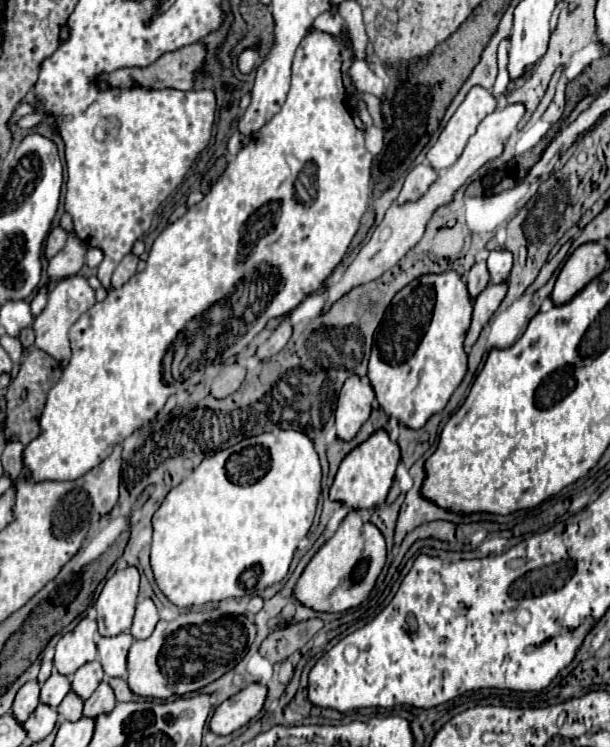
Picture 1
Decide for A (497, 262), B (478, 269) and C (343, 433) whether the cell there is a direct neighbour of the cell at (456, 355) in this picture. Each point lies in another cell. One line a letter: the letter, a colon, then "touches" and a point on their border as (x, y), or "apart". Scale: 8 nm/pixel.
A: apart
B: touches (467, 290)
C: touches (371, 387)

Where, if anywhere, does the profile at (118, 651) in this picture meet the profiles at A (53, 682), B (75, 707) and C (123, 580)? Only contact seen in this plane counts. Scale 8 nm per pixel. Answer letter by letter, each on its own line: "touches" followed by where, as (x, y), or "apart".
A: apart
B: apart
C: touches (114, 635)

